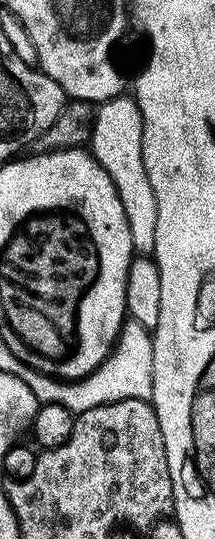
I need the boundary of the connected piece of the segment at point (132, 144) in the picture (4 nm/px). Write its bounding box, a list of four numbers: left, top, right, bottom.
[90,94,158,255]

